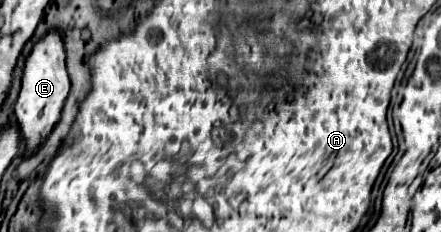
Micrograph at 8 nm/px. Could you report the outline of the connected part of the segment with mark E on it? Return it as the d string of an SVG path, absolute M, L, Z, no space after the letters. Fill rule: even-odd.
M52 31L44 37L44 41L40 39L34 45L24 65L22 91L16 103L16 121L24 141L24 153L22 153L24 157L30 157L32 153L36 153L40 145L46 141L46 137L52 133L52 129L60 121L62 107L68 93L70 93L70 77L64 63L64 45L62 45L60 33Z

